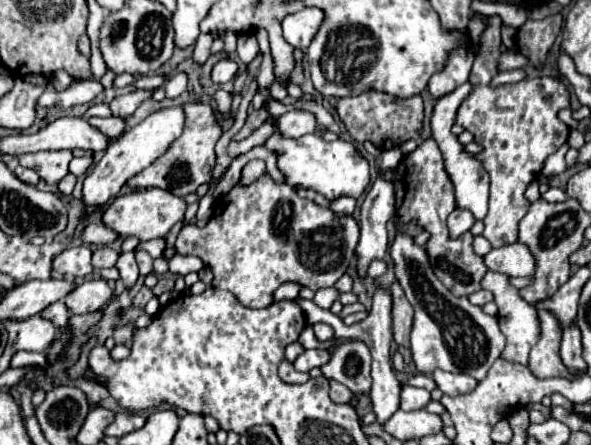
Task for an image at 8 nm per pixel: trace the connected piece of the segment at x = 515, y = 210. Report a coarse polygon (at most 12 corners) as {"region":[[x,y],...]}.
{"region":[[487,19],[457,123],[491,177],[483,237],[517,241],[525,189],[569,137],[553,77],[493,89],[501,19]]}

